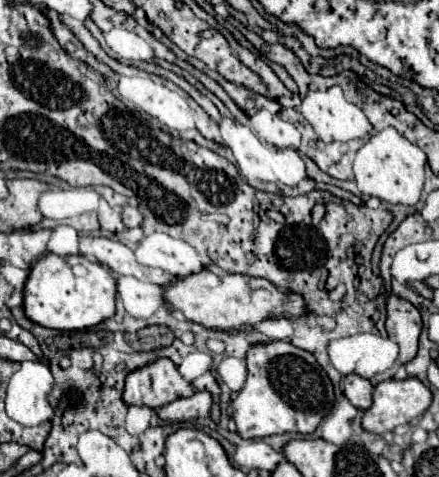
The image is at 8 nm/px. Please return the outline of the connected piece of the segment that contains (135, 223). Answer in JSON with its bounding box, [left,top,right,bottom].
[122,205,142,227]

